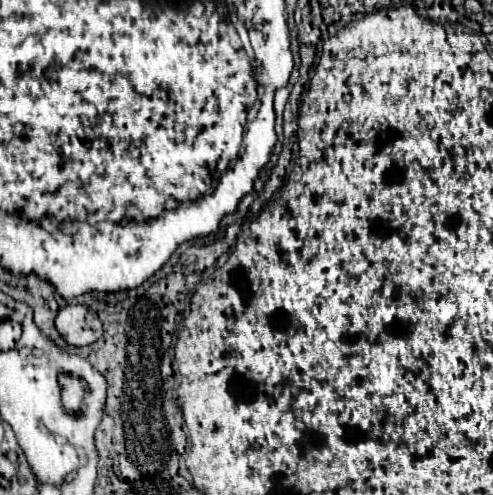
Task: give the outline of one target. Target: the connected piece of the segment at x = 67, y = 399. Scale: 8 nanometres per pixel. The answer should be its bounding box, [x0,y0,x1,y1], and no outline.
[60,376,86,412]

